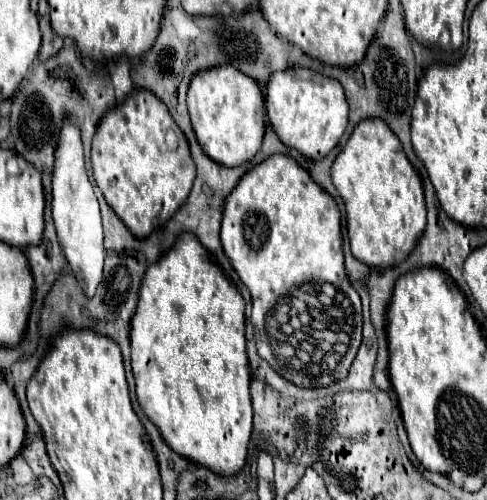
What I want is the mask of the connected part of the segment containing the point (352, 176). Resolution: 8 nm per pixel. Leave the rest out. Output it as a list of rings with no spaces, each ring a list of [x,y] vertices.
[[[364,119],[332,165],[332,183],[346,205],[352,255],[370,267],[390,267],[404,259],[426,227],[424,191],[402,143],[382,119]]]

